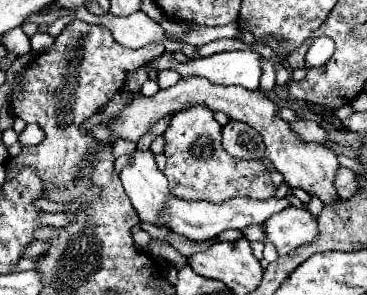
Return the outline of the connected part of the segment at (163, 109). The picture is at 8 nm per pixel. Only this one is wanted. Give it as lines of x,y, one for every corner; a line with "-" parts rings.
195,77
179,79
173,87
161,89
155,97
145,97
145,95
137,93
133,97
133,101
121,111
119,119
109,125
109,129
113,131
113,135
117,139
123,137
123,139
137,143
137,139
143,133
147,133
151,129
151,125
157,123
161,117
179,113
179,111
189,109
193,105
205,105
211,111
223,111
225,115
229,115
229,119
243,121
249,127
257,129
263,137
265,147
267,147
267,159
285,177
285,183
289,187
299,187
299,189
307,191
309,195
319,197
323,201
323,205
333,205
339,201
337,191
335,191
335,183
333,183
337,169
339,169
337,155
329,147
325,147
323,143
301,141
299,135
293,133
289,123
279,117
279,107
263,91
249,91
249,89
237,87
237,85
217,87
217,85
209,83
207,79
195,79

